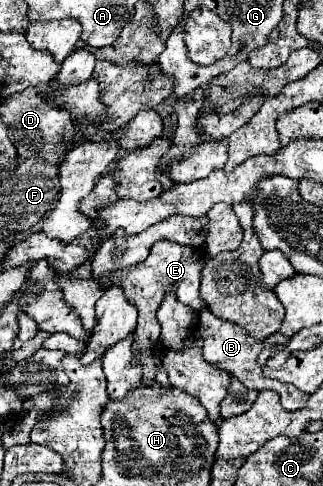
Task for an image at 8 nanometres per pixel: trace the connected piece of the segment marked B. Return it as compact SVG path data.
M203 309L201 313L198 313L198 334L203 341L203 357L207 363L219 367L219 369L225 369L229 371L231 375L235 375L239 381L243 381L245 387L249 389L255 389L255 391L265 391L265 389L271 389L275 393L279 393L281 397L281 405L289 411L295 411L295 409L301 409L301 405L305 405L307 397L305 393L301 393L297 387L293 385L287 385L287 383L281 383L281 381L275 381L271 377L265 377L263 375L263 369L259 367L257 363L257 355L259 351L263 349L263 341L259 339L253 339L243 327L235 325L235 323L229 323L229 321L221 321L219 317L215 317L209 309Z

